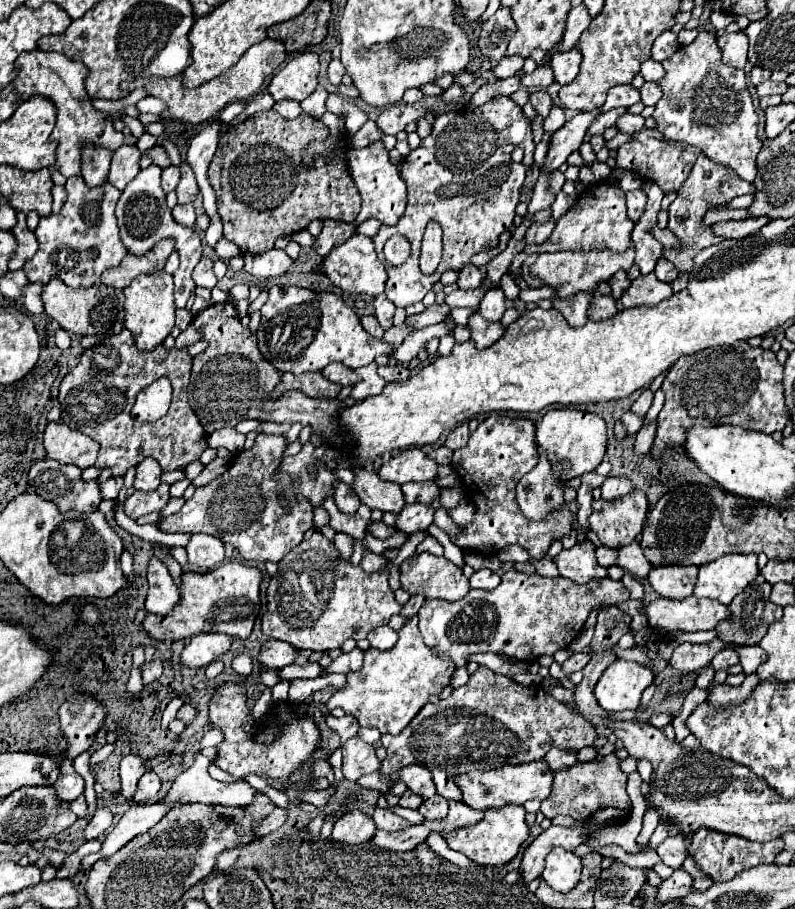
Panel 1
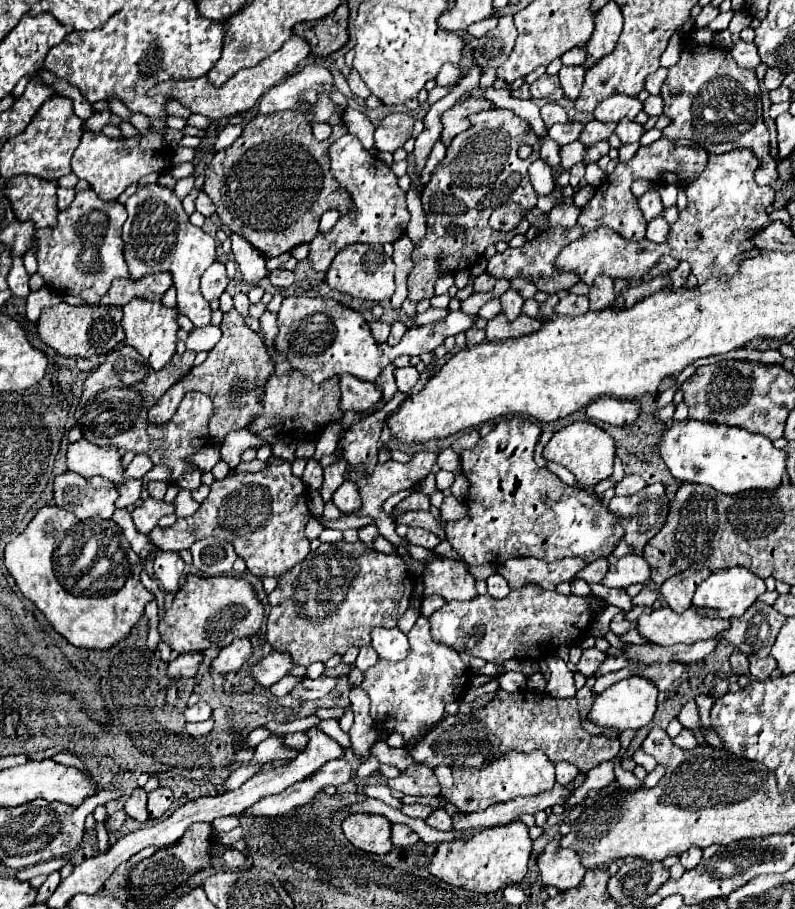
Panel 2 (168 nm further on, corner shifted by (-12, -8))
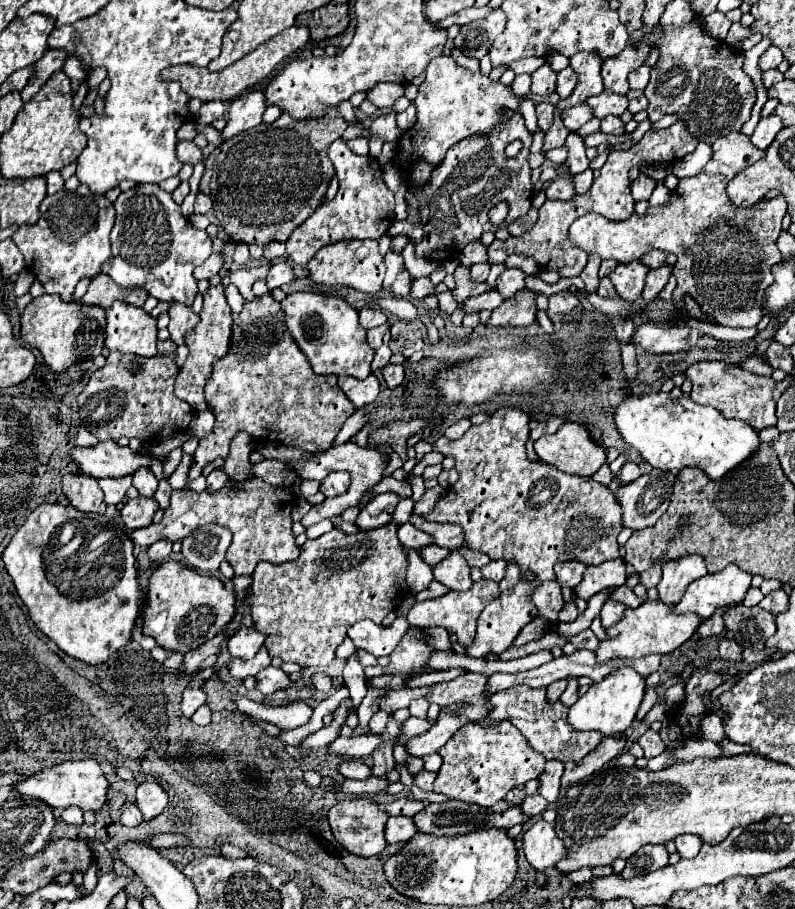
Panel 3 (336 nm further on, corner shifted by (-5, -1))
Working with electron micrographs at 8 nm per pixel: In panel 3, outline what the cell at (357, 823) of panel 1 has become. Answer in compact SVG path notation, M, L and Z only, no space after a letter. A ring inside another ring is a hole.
M345 799L345 801L339 801L337 805L333 805L329 809L329 825L331 825L331 831L335 835L335 839L353 855L361 855L361 857L371 857L371 855L377 855L381 853L385 847L387 847L387 841L383 837L383 829L385 829L385 823L389 819L389 815L385 811L379 809L377 803L373 803L371 799Z

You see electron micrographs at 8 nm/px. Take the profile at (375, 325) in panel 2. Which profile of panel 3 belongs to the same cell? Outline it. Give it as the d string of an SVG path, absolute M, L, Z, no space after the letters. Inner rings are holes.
M365 307L359 311L359 323L361 327L365 329L371 329L371 327L379 327L383 323L387 323L387 315L383 309L379 307Z

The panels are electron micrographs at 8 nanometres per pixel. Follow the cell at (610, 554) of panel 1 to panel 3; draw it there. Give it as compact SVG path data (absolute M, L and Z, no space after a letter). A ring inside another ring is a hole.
M565 561L565 563L555 565L555 575L557 575L557 581L561 583L561 587L571 587L573 589L583 579L585 569L587 569L585 563Z

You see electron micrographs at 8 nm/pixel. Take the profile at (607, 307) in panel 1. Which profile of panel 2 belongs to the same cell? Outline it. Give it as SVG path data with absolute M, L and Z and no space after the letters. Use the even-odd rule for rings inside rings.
M596 276L594 284L590 288L588 300L590 300L590 310L598 312L604 308L610 308L614 304L614 288L612 288L612 280L608 276Z

